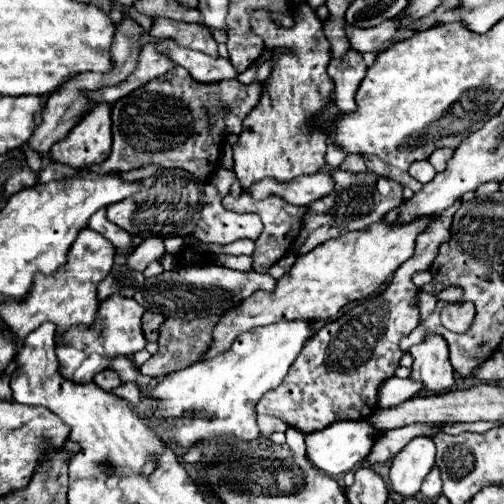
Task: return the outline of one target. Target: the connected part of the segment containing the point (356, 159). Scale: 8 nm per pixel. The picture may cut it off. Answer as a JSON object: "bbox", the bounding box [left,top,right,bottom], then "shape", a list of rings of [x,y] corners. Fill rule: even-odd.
{"bbox":[339,154,367,172],"shape":[[[349,154],[339,168],[351,170],[351,172],[367,172],[367,166],[365,166],[365,160],[361,154]]]}

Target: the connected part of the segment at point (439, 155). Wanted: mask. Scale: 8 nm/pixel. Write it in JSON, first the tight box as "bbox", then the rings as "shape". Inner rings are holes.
{"bbox":[429,148,453,172],"shape":[[[439,148],[439,150],[435,150],[431,156],[429,156],[429,162],[433,164],[433,168],[437,170],[437,172],[443,172],[443,168],[445,168],[445,164],[447,164],[447,160],[453,156],[453,150],[451,148]]]}

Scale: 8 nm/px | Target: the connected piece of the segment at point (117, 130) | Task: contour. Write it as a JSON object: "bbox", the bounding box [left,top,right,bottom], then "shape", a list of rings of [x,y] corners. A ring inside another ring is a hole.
{"bbox":[87,66,263,182],"shape":[[[175,66],[165,76],[147,82],[143,88],[137,88],[113,104],[113,150],[103,164],[95,164],[87,170],[111,174],[159,164],[161,168],[181,168],[201,182],[207,182],[219,168],[221,130],[241,132],[241,122],[259,102],[261,90],[263,86],[257,82],[241,84],[237,80],[221,80],[217,84],[201,84],[195,82],[185,68]]]}

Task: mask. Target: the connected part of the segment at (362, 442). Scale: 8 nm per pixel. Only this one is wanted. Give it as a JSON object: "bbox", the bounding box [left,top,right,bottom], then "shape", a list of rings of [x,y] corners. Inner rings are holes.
{"bbox":[305,420,377,476],"shape":[[[341,420],[335,422],[319,432],[311,432],[305,436],[305,446],[307,446],[307,458],[311,464],[321,470],[327,476],[339,476],[349,470],[353,470],[357,464],[365,460],[369,454],[373,440],[375,440],[377,430],[367,422],[367,420]]]}

